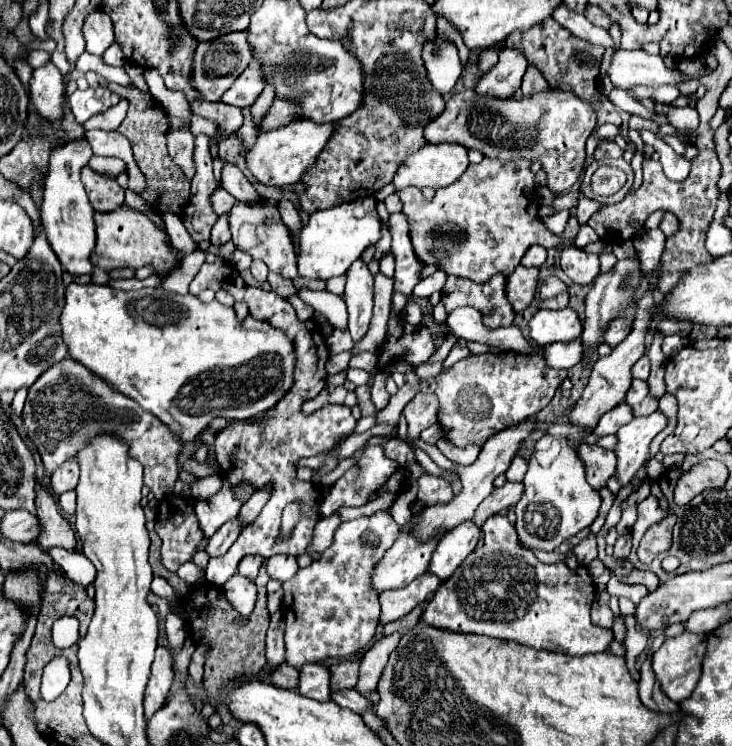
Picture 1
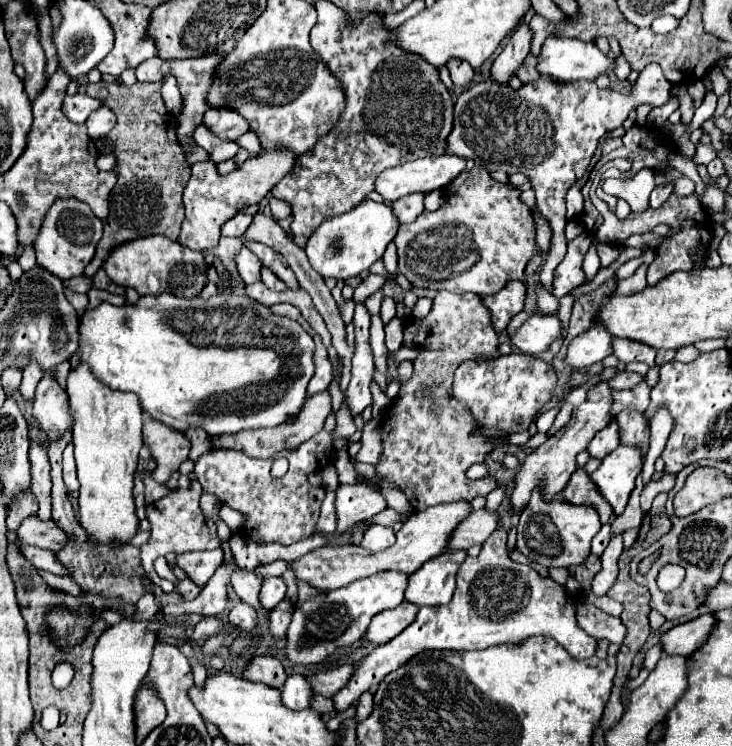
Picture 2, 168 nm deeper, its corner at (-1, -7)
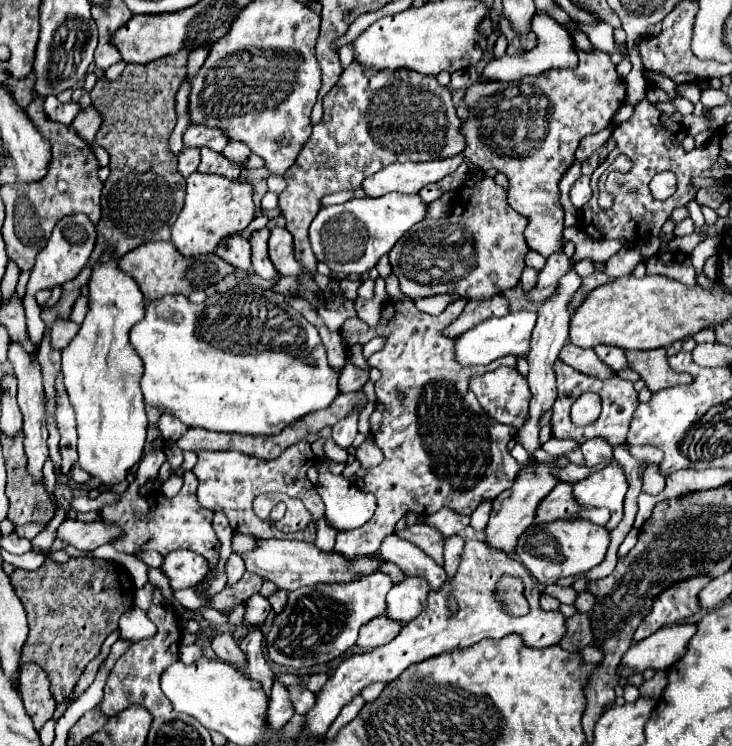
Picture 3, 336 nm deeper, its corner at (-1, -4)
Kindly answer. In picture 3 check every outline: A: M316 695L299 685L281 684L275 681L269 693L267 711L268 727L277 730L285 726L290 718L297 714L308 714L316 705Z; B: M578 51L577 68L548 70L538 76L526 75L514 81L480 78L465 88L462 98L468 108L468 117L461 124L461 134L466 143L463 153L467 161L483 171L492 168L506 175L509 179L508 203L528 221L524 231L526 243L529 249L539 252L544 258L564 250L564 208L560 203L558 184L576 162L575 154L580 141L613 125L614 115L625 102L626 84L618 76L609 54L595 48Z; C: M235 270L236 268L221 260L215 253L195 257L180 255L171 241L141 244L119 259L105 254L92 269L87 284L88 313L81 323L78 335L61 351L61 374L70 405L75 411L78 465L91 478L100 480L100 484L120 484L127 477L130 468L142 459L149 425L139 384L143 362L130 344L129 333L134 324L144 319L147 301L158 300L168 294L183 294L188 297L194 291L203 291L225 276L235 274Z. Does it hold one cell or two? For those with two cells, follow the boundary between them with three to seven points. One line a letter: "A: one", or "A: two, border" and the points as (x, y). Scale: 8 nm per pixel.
A: two, border (287, 686), (288, 697), (295, 711)
B: one
C: two, border (117, 259), (117, 266), (134, 280), (146, 301)

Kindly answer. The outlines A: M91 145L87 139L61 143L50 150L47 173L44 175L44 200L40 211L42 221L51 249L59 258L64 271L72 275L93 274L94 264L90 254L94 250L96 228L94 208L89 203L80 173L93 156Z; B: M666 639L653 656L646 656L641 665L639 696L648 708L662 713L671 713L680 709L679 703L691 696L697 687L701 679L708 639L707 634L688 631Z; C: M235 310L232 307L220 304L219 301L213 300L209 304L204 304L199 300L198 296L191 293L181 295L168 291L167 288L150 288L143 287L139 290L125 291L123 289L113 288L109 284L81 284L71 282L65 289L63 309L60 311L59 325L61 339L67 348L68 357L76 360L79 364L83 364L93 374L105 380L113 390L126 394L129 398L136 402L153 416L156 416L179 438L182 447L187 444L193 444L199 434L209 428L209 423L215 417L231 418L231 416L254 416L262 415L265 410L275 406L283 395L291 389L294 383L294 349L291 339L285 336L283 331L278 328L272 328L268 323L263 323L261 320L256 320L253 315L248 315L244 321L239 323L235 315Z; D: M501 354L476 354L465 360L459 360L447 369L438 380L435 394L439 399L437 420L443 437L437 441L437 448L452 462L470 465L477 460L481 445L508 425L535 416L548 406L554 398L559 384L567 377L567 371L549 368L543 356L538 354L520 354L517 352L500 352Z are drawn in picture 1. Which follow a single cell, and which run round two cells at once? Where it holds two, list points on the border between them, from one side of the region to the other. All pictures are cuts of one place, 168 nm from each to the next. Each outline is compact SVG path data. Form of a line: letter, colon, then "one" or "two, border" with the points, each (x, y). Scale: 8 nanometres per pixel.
A: one
B: two, border (653, 656), (651, 666), (655, 678), (659, 682), (660, 687), (678, 704)
C: one
D: two, border (443, 438), (458, 447), (471, 443), (475, 443), (479, 447)

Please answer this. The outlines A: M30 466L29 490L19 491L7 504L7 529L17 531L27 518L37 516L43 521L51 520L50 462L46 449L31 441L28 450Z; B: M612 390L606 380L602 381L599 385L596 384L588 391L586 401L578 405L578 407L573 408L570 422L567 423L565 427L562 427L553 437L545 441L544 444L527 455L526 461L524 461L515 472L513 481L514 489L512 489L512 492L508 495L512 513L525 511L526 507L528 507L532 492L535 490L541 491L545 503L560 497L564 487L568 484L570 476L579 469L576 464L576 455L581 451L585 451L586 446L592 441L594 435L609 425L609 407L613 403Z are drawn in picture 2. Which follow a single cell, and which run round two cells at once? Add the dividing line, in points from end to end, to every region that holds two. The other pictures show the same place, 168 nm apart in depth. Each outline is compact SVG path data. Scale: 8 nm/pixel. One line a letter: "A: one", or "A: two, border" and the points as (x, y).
A: two, border (28, 490), (34, 495), (38, 504), (37, 515)
B: one

